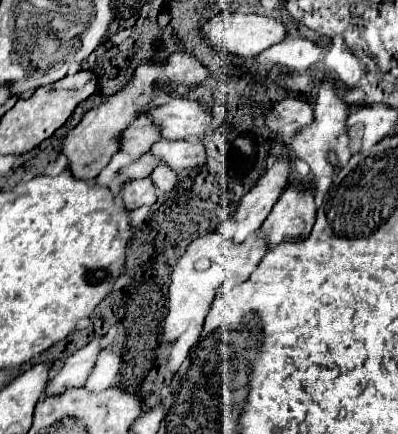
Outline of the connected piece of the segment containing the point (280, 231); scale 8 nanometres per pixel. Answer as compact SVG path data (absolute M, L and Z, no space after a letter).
M289 183L261 231L269 237L269 247L287 239L305 239L315 223L315 195L311 185Z

